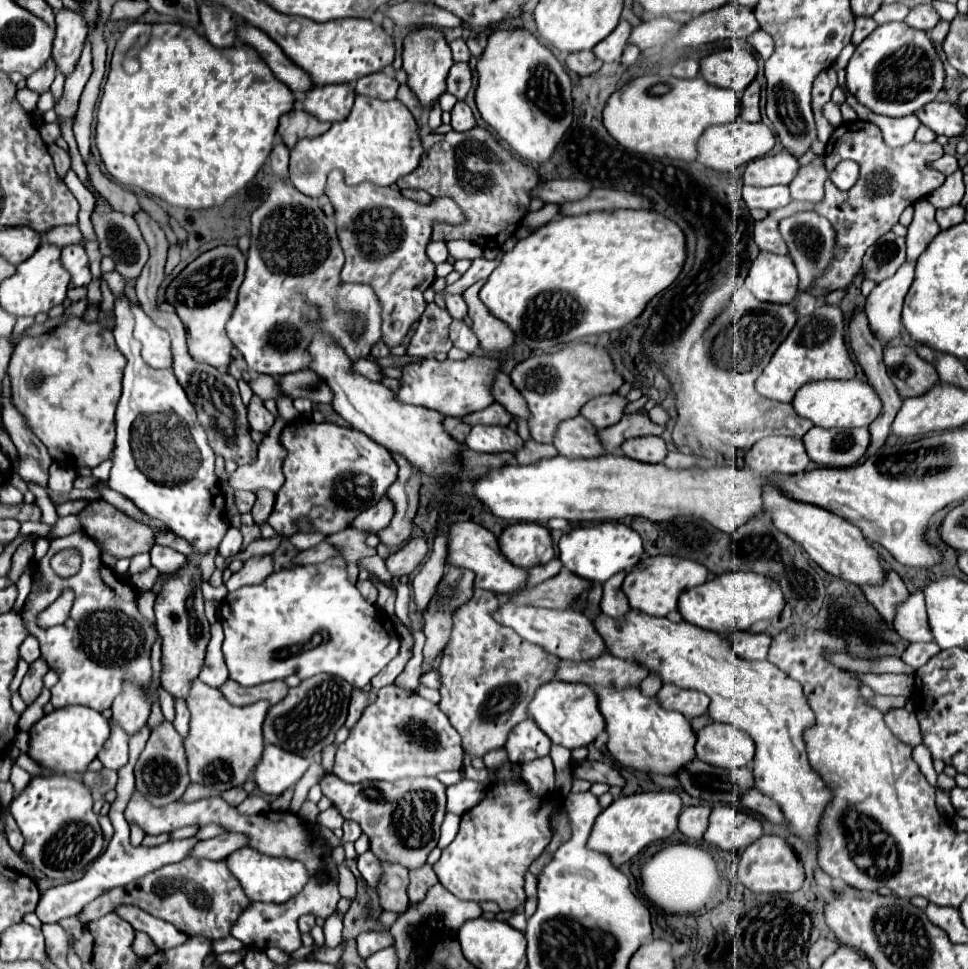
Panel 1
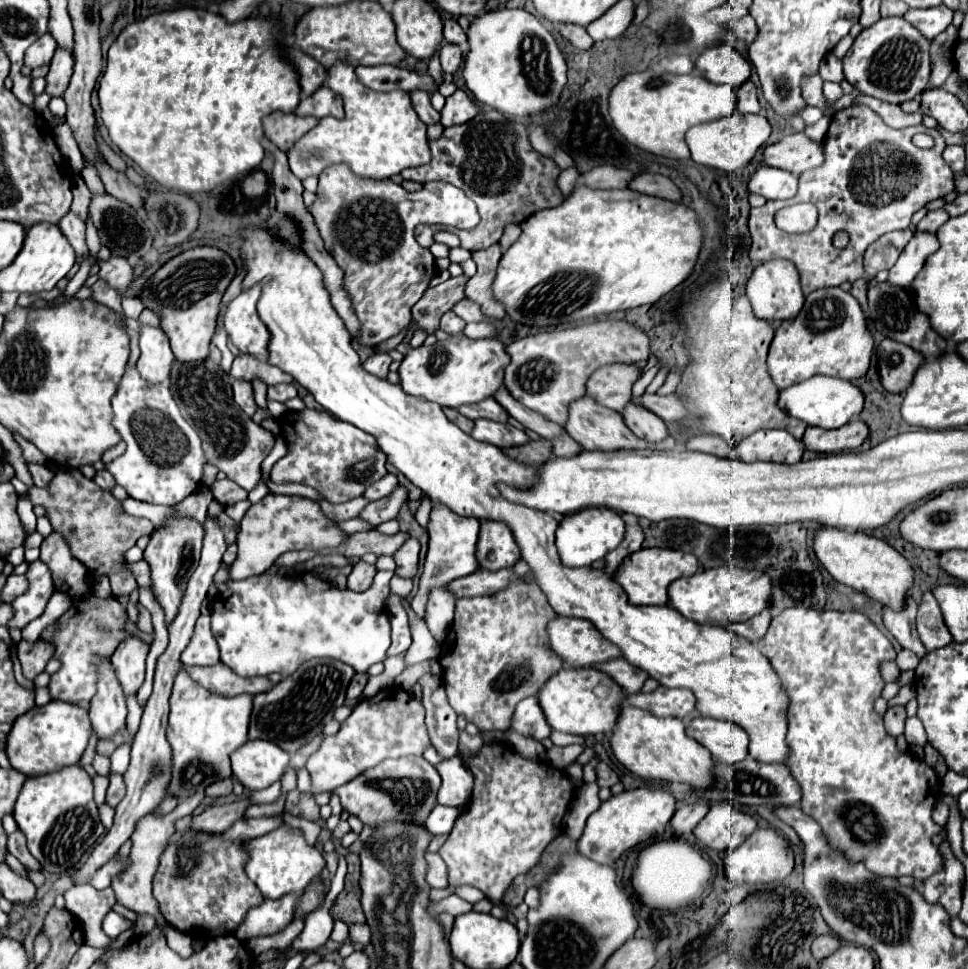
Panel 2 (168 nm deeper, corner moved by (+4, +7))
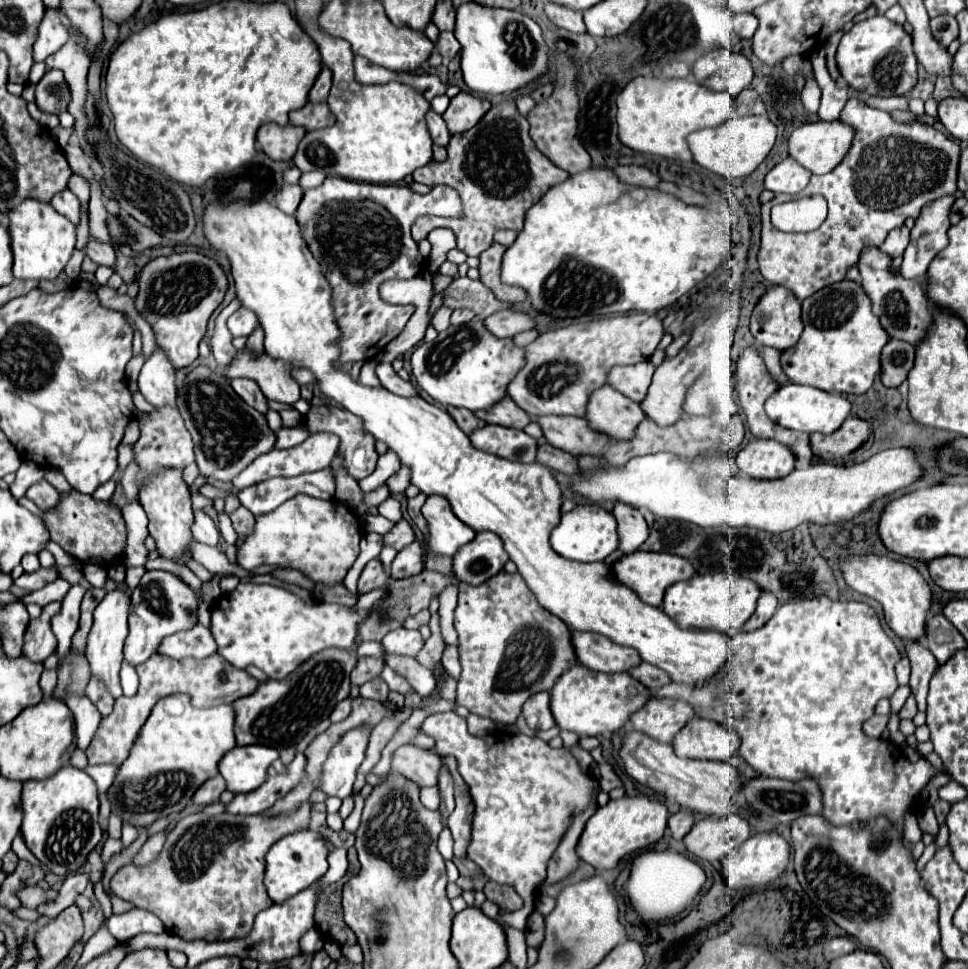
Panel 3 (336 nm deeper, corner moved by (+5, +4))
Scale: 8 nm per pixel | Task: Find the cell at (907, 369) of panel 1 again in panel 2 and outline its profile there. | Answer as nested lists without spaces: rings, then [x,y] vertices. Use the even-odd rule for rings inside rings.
[[[884,339],[878,349],[878,371],[886,391],[890,393],[904,393],[912,385],[912,377],[924,365],[924,357],[912,347]]]

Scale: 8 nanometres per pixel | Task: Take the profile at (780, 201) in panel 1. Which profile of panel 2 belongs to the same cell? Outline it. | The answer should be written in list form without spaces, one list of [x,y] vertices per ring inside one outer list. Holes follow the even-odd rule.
[[[760,167],[748,181],[748,191],[766,199],[790,199],[796,195],[798,177],[774,167]]]

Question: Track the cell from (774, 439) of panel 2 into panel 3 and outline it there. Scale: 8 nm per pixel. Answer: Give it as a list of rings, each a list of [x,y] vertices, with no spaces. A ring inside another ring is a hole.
[[[751,440],[737,454],[739,470],[749,478],[775,480],[795,468],[795,456],[787,446],[775,440]]]

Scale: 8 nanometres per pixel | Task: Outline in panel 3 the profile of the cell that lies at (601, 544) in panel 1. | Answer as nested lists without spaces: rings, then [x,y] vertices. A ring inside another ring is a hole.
[[[583,504],[573,508],[571,512],[561,516],[561,522],[551,532],[551,546],[557,554],[569,560],[577,562],[597,562],[605,560],[611,552],[619,548],[619,534],[617,534],[617,522],[611,512],[607,512],[601,506]]]

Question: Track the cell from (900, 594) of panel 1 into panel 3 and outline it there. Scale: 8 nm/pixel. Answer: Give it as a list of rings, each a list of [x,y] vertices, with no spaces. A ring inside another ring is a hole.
[[[905,642],[905,648],[907,648],[907,658],[911,660],[911,682],[909,682],[909,686],[911,686],[911,692],[917,700],[919,710],[925,712],[929,680],[933,678],[935,670],[939,668],[939,662],[921,642]]]

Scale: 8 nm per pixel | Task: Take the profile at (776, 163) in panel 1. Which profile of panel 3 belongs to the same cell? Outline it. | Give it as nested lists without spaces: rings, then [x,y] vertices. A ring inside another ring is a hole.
[[[841,120],[807,122],[791,134],[789,156],[813,174],[827,174],[847,154],[853,138],[853,126]]]

